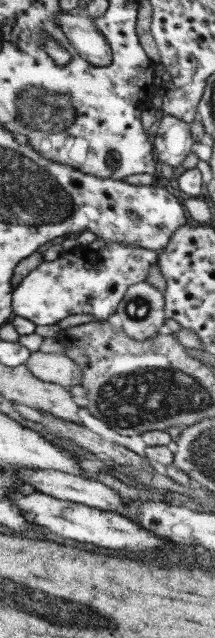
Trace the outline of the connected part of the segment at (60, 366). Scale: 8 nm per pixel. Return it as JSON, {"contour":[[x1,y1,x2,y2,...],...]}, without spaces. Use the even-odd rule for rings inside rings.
{"contour":[[40,350,31,352,25,363,30,373,48,383,72,387,82,384,82,370,75,360,61,353,42,353]]}

